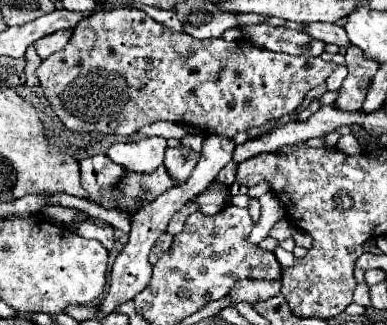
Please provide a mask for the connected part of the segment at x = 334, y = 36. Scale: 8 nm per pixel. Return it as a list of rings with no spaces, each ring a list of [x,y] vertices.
[[[306,23],[304,31],[308,35],[312,35],[314,39],[324,41],[324,43],[334,43],[338,47],[348,47],[350,45],[344,27],[340,27],[336,23]]]

